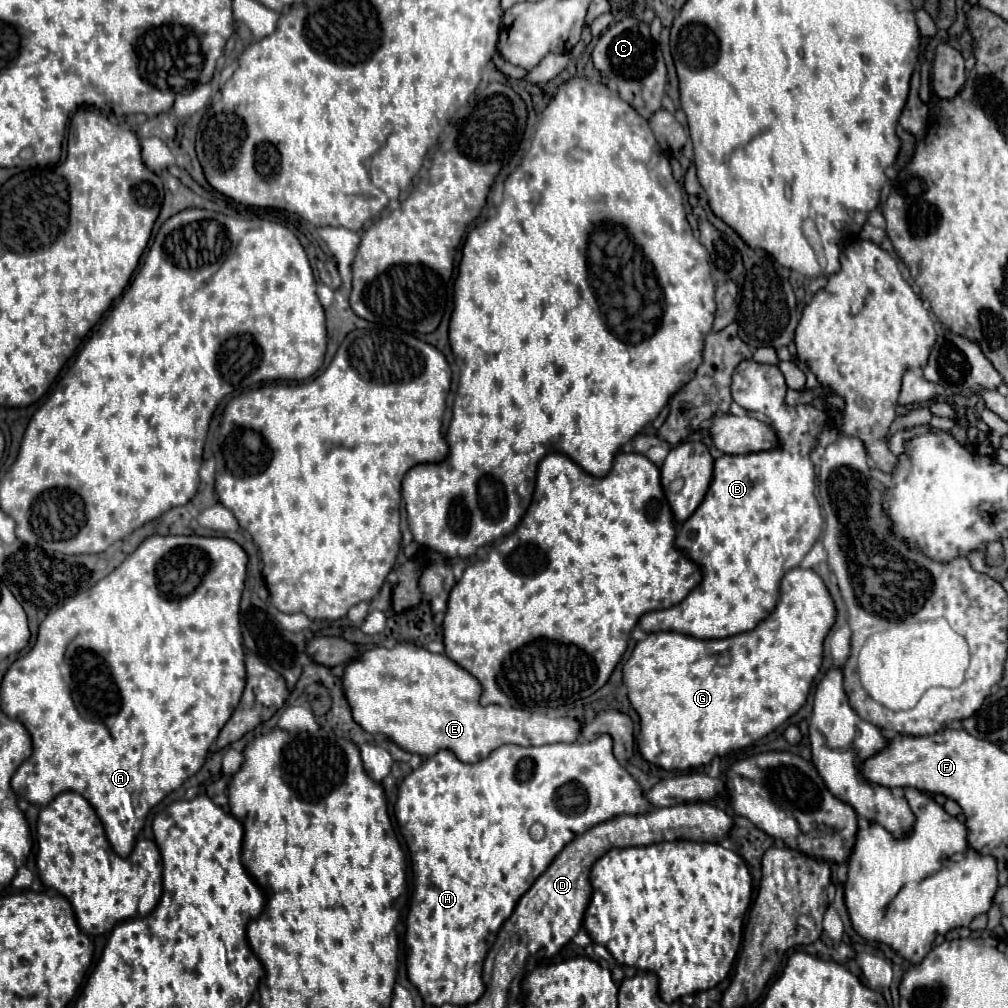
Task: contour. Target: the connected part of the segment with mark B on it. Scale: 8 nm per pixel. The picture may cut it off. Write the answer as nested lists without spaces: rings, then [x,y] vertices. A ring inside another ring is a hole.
[[[743,360],[733,372],[733,400],[749,412],[761,412],[769,416],[771,426],[777,430],[791,430],[791,440],[785,440],[785,434],[779,434],[781,444],[773,450],[741,454],[741,456],[721,456],[713,464],[713,484],[699,504],[699,508],[683,522],[677,532],[677,548],[693,560],[703,574],[703,580],[689,596],[667,608],[643,614],[639,618],[639,628],[645,632],[653,630],[673,630],[689,634],[693,638],[727,638],[741,632],[753,630],[763,618],[767,618],[779,598],[779,582],[783,574],[791,568],[797,568],[803,556],[811,550],[821,534],[821,506],[815,498],[815,466],[809,460],[811,450],[817,444],[821,428],[831,426],[827,410],[817,410],[813,404],[785,404],[787,384],[777,366],[759,364],[755,360]]]

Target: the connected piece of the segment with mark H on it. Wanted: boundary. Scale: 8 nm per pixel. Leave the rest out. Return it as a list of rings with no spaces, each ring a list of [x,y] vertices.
[[[601,734],[599,738],[591,742],[571,742],[571,744],[547,744],[547,746],[517,746],[517,744],[505,744],[493,750],[489,758],[483,758],[481,762],[475,764],[463,764],[461,760],[455,758],[453,752],[449,750],[439,750],[435,756],[429,756],[423,760],[423,764],[413,770],[399,786],[399,796],[395,802],[395,818],[399,824],[399,830],[409,849],[411,856],[411,868],[413,868],[414,892],[411,898],[409,912],[406,918],[405,946],[406,946],[406,966],[407,976],[411,984],[419,990],[423,996],[425,1004],[431,1006],[441,1006],[441,1004],[455,1004],[455,1006],[467,1006],[473,1004],[481,998],[485,992],[483,980],[481,980],[481,970],[483,970],[483,960],[493,946],[499,928],[503,922],[511,916],[517,900],[529,890],[529,886],[547,870],[547,866],[553,862],[553,858],[569,844],[577,834],[583,834],[595,824],[601,824],[605,820],[611,820],[619,814],[645,814],[651,806],[643,796],[641,786],[635,782],[635,778],[619,766],[619,762],[613,756],[613,740],[609,734]]]

